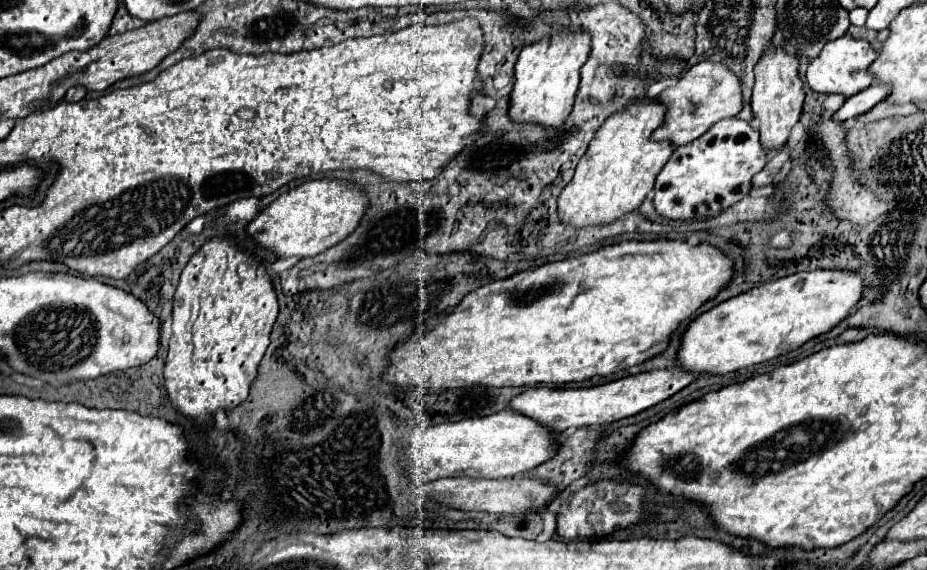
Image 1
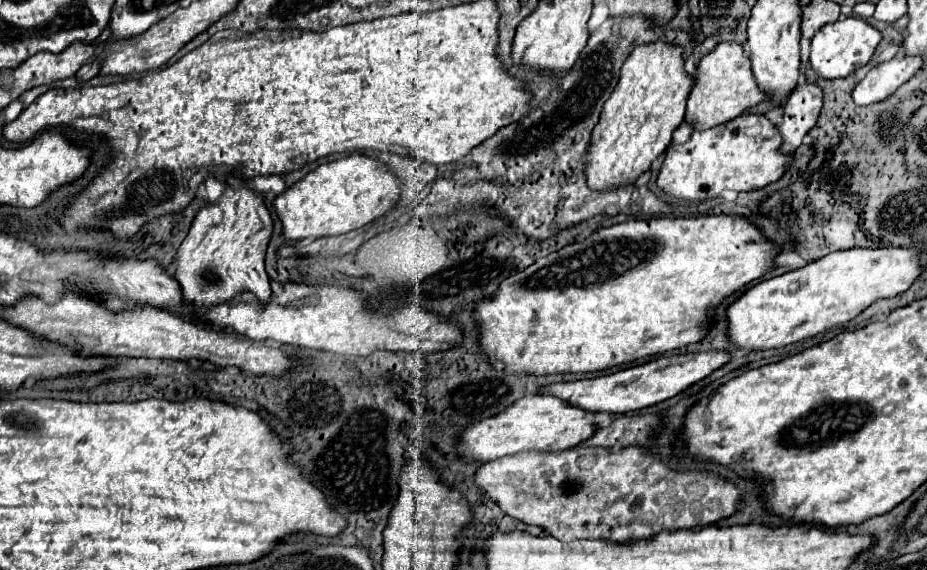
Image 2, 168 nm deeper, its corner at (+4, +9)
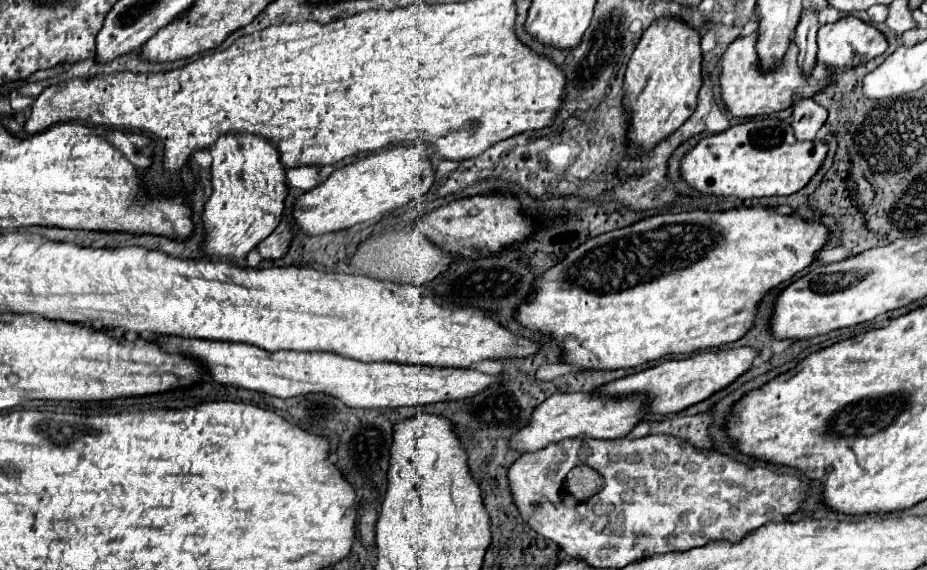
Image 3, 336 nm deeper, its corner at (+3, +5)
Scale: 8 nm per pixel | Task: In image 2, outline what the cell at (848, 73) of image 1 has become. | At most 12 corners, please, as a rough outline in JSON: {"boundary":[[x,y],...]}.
{"boundary":[[857,16],[825,24],[811,40],[821,78],[863,68],[881,40]]}

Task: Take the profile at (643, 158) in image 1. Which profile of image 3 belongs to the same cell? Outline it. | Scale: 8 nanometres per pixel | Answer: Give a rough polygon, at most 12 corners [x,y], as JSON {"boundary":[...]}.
{"boundary":[[650,24],[626,70],[630,154],[696,110],[700,34]]}

